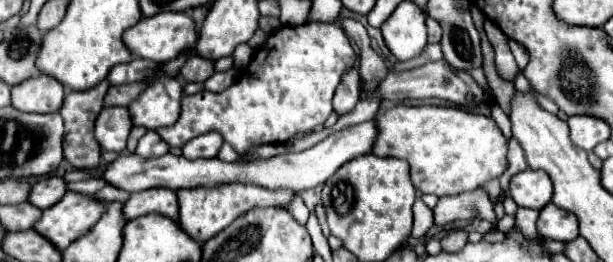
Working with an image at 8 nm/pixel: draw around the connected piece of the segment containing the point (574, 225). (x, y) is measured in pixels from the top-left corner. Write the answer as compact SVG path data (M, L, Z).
M546 204L538 216L538 234L546 240L570 242L578 236L578 220L572 212L558 208L556 204Z

